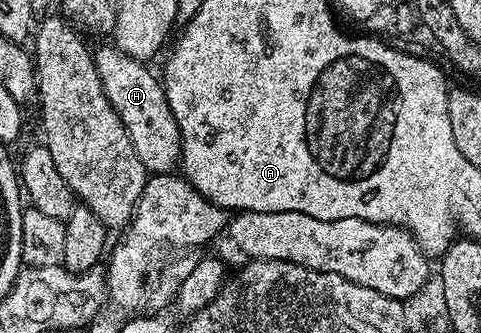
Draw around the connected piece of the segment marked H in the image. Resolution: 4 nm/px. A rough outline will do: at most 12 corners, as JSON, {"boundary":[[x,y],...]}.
{"boundary":[[108,44],[102,88],[149,175],[173,173],[180,133],[163,81]]}

